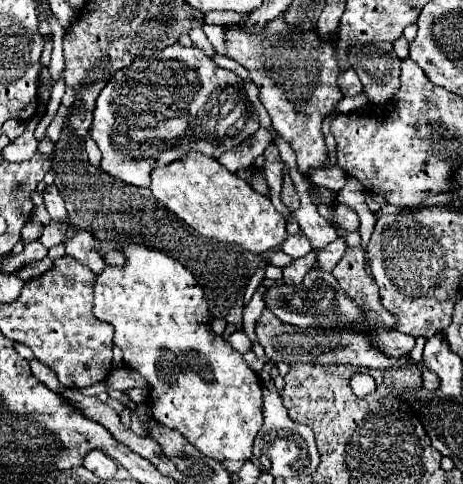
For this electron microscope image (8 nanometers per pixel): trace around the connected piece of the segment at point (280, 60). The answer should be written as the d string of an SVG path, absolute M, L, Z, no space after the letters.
M283 17L271 21L263 35L247 35L247 31L227 29L229 57L241 63L259 89L259 99L271 115L275 131L291 145L297 155L297 165L303 175L309 169L321 169L329 165L329 149L321 131L323 119L343 99L337 87L337 59L335 39L331 43L319 43L313 31L299 33L283 23Z

